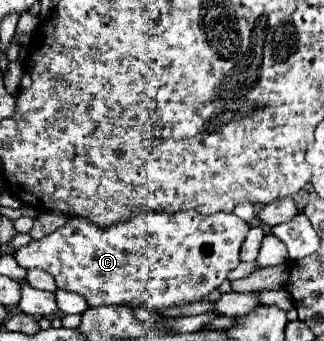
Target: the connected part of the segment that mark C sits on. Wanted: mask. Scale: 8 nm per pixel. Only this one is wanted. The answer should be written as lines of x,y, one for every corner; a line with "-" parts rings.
137,211
131,219
113,223
109,227
99,227
85,217
71,217
63,227
51,235
31,241
17,249
17,263
25,269
37,267
51,273
57,287
63,291
79,293
87,299
89,307
101,305
145,305
147,309
169,309
183,307
203,301
213,289
217,289
227,275
241,263
239,249
249,233
249,223
241,221
237,215
199,215
195,211
179,213
157,213
157,211

